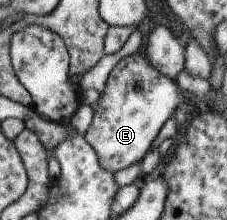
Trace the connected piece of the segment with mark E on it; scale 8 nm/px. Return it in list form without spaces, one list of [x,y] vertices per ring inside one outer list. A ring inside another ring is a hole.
[[[140,48],[114,64],[96,102],[83,137],[94,151],[100,168],[114,173],[141,160],[162,124],[174,114],[175,108],[187,105],[188,98],[182,94],[174,78],[162,76],[148,64],[144,49]]]

